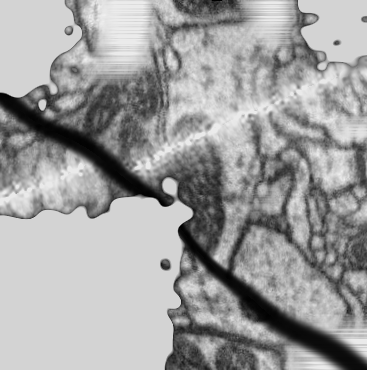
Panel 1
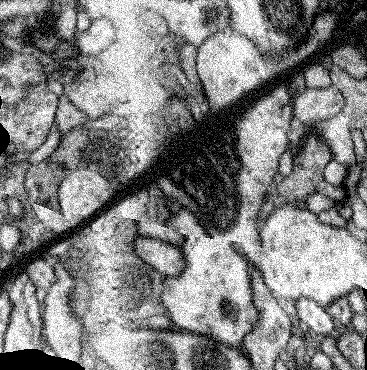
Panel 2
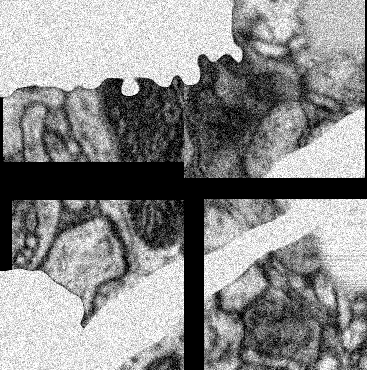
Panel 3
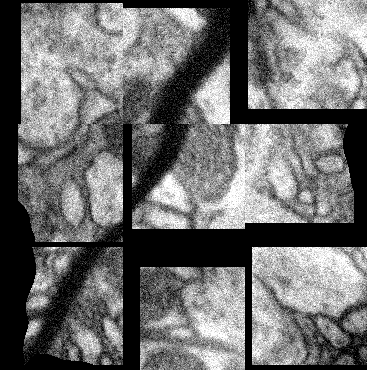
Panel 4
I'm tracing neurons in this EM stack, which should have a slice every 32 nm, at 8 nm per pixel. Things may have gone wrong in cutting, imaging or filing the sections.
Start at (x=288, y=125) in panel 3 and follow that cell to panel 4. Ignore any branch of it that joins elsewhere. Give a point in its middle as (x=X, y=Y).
(x=114, y=201)

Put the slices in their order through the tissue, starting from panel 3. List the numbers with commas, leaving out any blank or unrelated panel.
3, 1, 4, 2

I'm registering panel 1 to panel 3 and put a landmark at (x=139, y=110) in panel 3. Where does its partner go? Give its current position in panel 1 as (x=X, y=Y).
(x=185, y=167)

